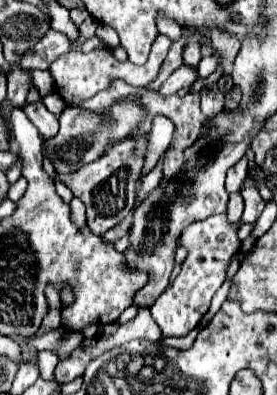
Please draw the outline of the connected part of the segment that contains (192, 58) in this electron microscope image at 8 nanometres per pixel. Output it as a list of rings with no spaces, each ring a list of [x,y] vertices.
[[[194,36],[190,38],[190,44],[186,46],[184,52],[186,52],[186,54],[184,54],[186,64],[190,66],[198,66],[198,64],[200,64],[200,60],[202,60],[202,48],[200,48],[200,44],[198,44],[198,40],[196,40]]]

